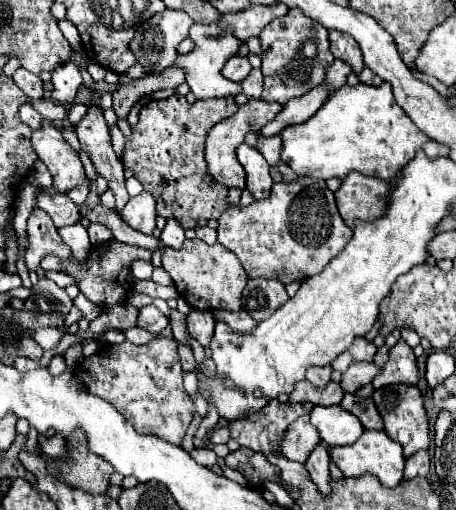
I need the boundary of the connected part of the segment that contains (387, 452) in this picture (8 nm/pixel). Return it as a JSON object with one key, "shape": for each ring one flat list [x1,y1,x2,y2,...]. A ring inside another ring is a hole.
{"shape":[[364,431,356,443,330,449,330,457,344,477,360,477,370,473,376,475,384,487,396,487,403,480,406,458,402,455,402,445,392,441,384,431]]}

